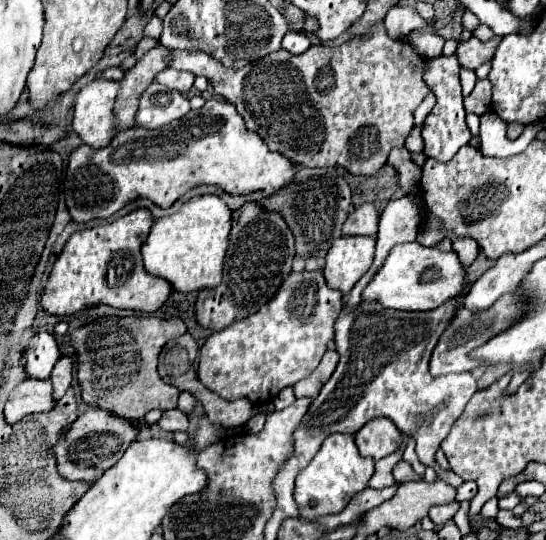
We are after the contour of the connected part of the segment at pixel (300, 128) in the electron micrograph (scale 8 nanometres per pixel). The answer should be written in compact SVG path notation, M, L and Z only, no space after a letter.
M384 24L376 28L376 36L368 40L354 38L338 48L310 46L306 54L300 56L276 50L266 58L244 66L242 70L226 70L220 62L208 58L204 52L188 54L180 50L174 50L170 66L176 70L188 70L194 76L206 76L212 82L216 94L236 106L238 114L246 122L246 128L262 136L270 150L284 154L300 166L338 166L354 176L376 174L386 164L390 150L404 146L404 140L414 128L414 110L430 92L422 80L426 58L416 54L408 42L392 40L386 34Z

